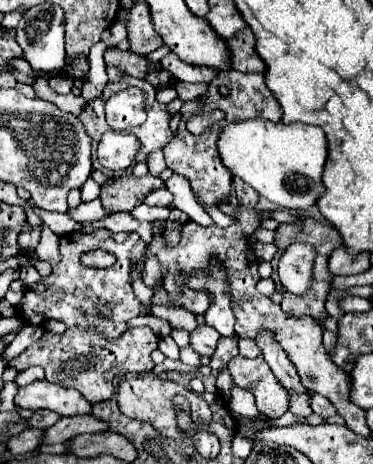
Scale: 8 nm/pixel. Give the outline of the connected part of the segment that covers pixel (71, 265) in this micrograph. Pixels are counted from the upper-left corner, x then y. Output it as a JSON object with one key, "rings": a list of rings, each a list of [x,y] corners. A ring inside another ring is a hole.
{"rings":[[[98,229],[96,233],[74,233],[74,235],[64,235],[60,241],[60,251],[62,251],[62,263],[58,267],[54,267],[52,275],[46,279],[40,279],[36,285],[32,285],[26,293],[22,303],[16,307],[18,313],[38,325],[46,319],[60,319],[64,321],[68,327],[78,325],[78,327],[96,327],[102,329],[102,333],[106,333],[106,337],[120,337],[126,331],[126,321],[136,317],[136,315],[148,315],[150,309],[146,305],[142,305],[130,285],[130,251],[134,249],[134,245],[140,241],[138,233],[130,233],[126,241],[116,243],[112,239],[112,231],[108,229]],[[94,249],[110,249],[110,253],[114,253],[118,257],[118,261],[114,263],[114,267],[98,271],[98,269],[82,269],[82,265],[78,265],[78,257],[84,251],[92,251]],[[84,309],[88,315],[78,315],[78,311]],[[96,311],[106,311],[108,317],[114,319],[114,323],[102,323],[102,321],[94,321]]]}

